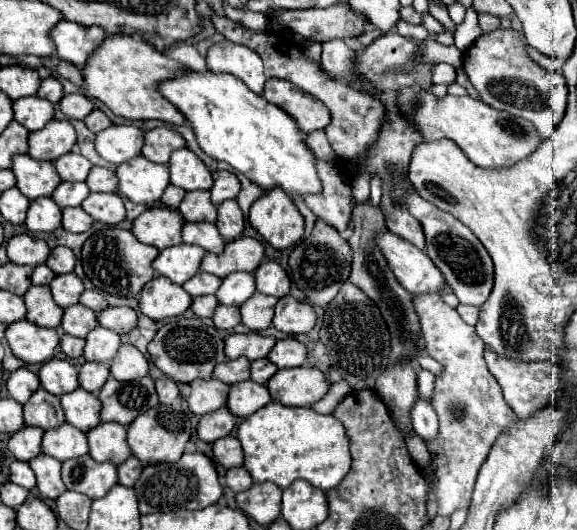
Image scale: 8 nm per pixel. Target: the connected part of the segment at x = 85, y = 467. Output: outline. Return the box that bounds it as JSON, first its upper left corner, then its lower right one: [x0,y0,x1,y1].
[62,454,118,500]

